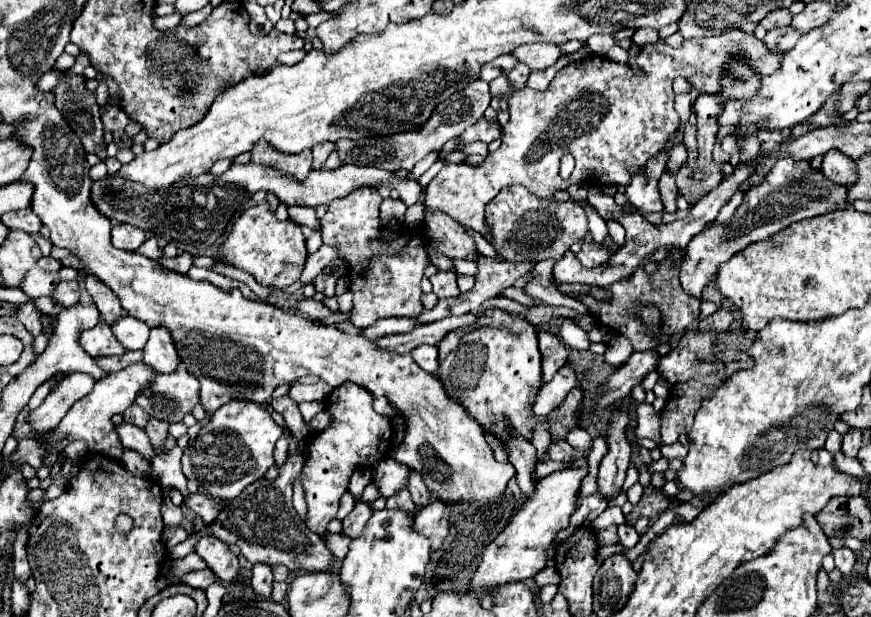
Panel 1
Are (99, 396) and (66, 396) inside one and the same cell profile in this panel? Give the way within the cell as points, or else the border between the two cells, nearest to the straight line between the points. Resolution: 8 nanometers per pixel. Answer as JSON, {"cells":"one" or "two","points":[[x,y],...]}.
{"cells":"two","points":[[51,433],[57,430],[58,425],[70,410],[70,407],[73,407],[74,403],[77,403],[82,397],[85,397],[92,391],[97,380]]}

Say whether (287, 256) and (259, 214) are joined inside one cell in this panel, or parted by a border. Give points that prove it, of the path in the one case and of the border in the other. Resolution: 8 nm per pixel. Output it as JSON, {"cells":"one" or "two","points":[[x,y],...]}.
{"cells":"one","points":[[283,248]]}

